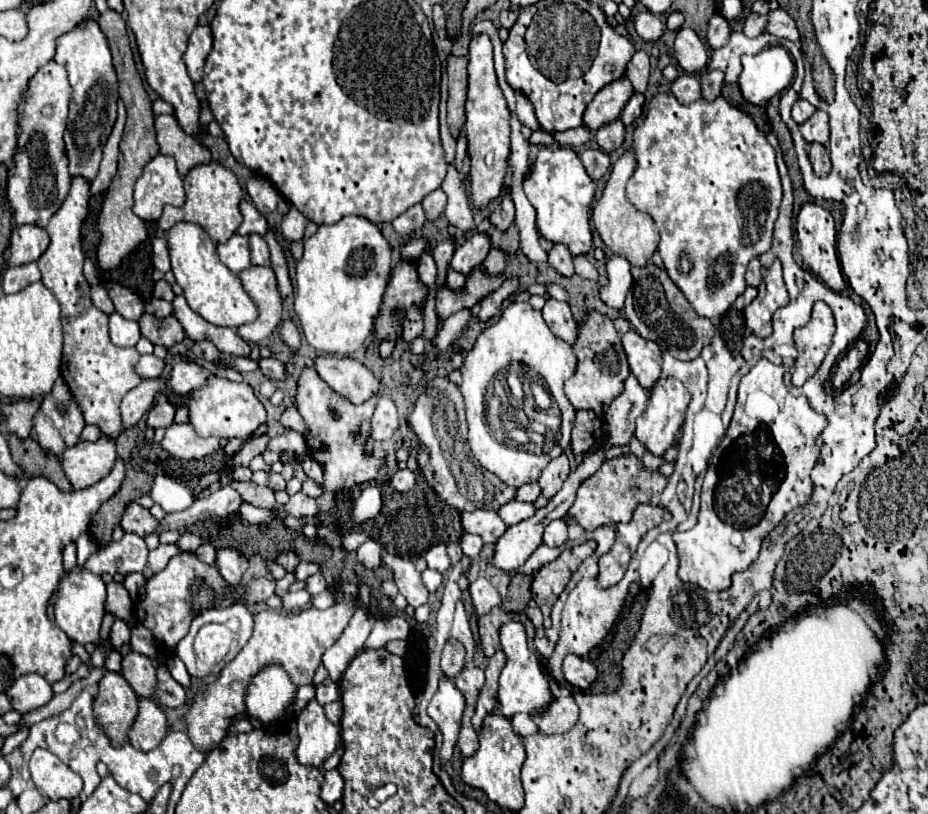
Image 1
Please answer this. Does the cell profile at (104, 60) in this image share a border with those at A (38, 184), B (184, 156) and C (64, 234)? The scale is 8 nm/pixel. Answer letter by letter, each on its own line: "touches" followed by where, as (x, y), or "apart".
A: touches (67, 115)
B: apart
C: touches (82, 176)

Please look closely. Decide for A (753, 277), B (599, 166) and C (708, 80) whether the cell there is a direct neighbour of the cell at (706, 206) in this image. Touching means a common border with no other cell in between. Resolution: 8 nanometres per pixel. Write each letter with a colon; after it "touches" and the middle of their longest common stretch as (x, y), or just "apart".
A: touches (746, 270)
B: apart
C: touches (710, 100)

